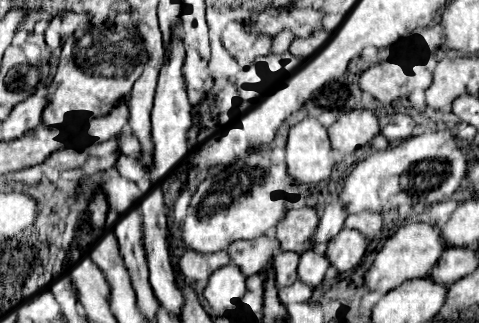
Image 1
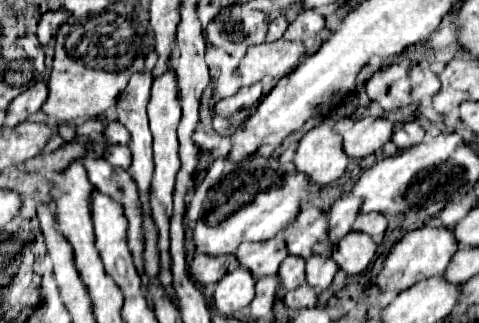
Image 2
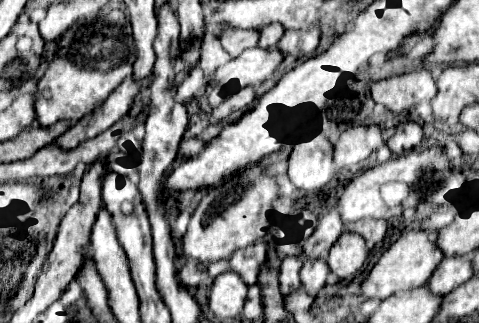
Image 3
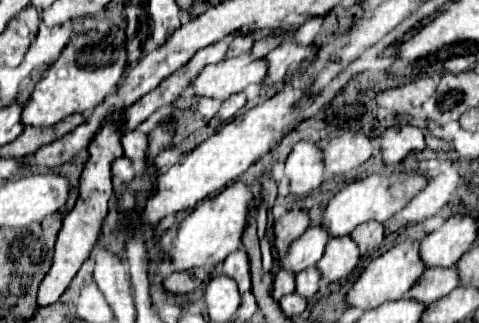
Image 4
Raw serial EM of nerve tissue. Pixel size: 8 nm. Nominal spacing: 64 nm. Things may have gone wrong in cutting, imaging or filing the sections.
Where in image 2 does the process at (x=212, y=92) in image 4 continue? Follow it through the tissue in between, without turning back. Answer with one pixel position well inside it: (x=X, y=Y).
(x=264, y=62)

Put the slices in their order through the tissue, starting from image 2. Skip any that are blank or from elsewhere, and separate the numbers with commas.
2, 1, 3, 4

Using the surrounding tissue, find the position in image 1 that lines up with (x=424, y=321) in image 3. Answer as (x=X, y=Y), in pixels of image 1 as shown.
(x=420, y=317)

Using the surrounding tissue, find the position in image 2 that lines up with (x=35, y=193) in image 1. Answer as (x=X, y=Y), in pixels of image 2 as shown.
(x=28, y=186)

